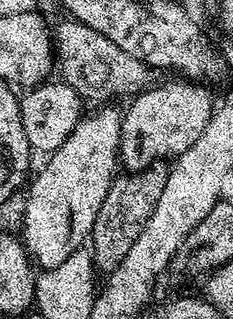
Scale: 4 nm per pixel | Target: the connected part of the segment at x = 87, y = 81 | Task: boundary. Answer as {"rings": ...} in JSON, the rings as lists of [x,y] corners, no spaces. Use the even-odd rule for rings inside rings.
{"rings":[[[62,18],[58,25],[53,25],[52,39],[56,53],[56,68],[59,73],[62,71],[61,83],[66,84],[72,90],[76,90],[83,101],[102,100],[98,102],[110,102],[113,101],[110,100],[113,96],[133,98],[151,87],[152,69],[147,64],[140,62],[140,58],[132,58],[132,54],[124,54],[124,50],[120,50],[120,46],[108,42],[108,38],[104,38],[104,34],[96,34],[96,30],[84,26],[76,19]]]}

